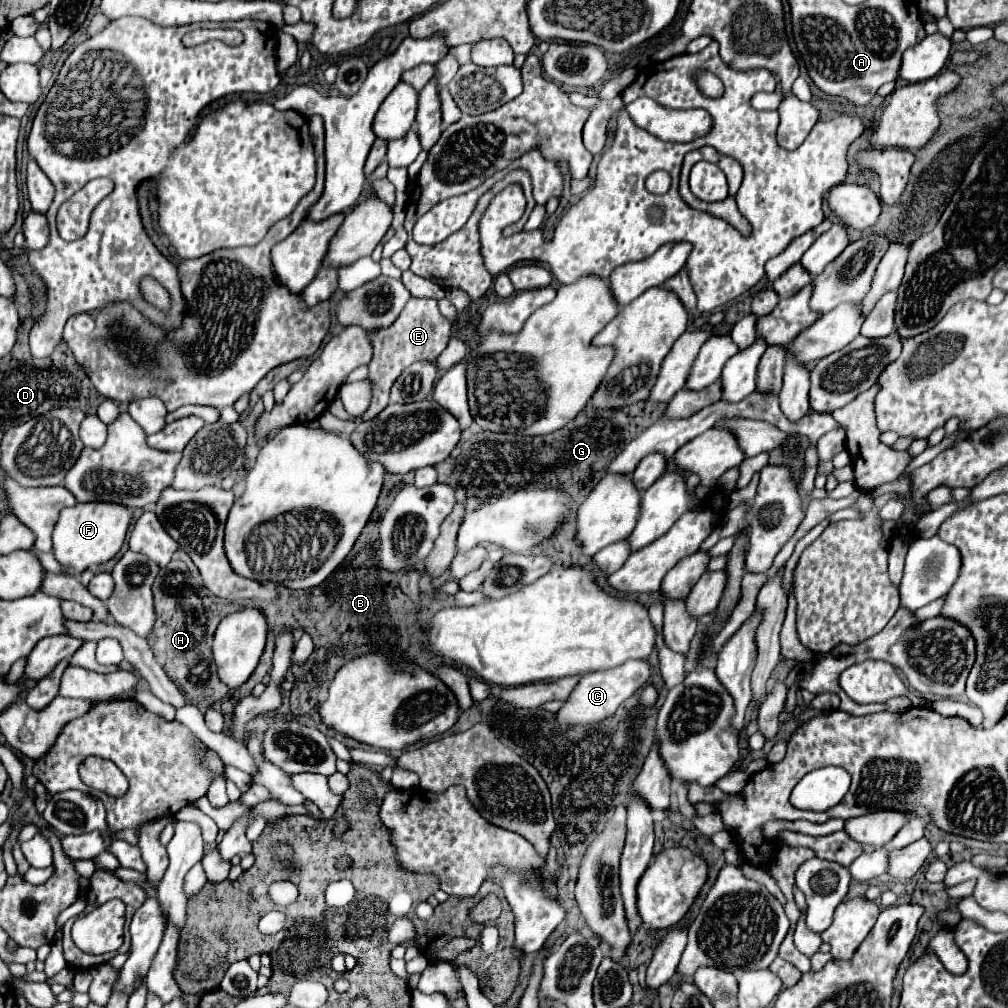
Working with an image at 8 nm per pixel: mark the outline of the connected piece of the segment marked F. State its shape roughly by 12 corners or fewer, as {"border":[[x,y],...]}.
{"border":[[80,502],[60,512],[56,560],[70,574],[122,548],[132,510]]}

